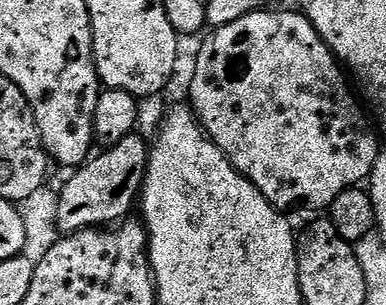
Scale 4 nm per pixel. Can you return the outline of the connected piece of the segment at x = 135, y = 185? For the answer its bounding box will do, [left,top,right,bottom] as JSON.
[56,133,148,232]

